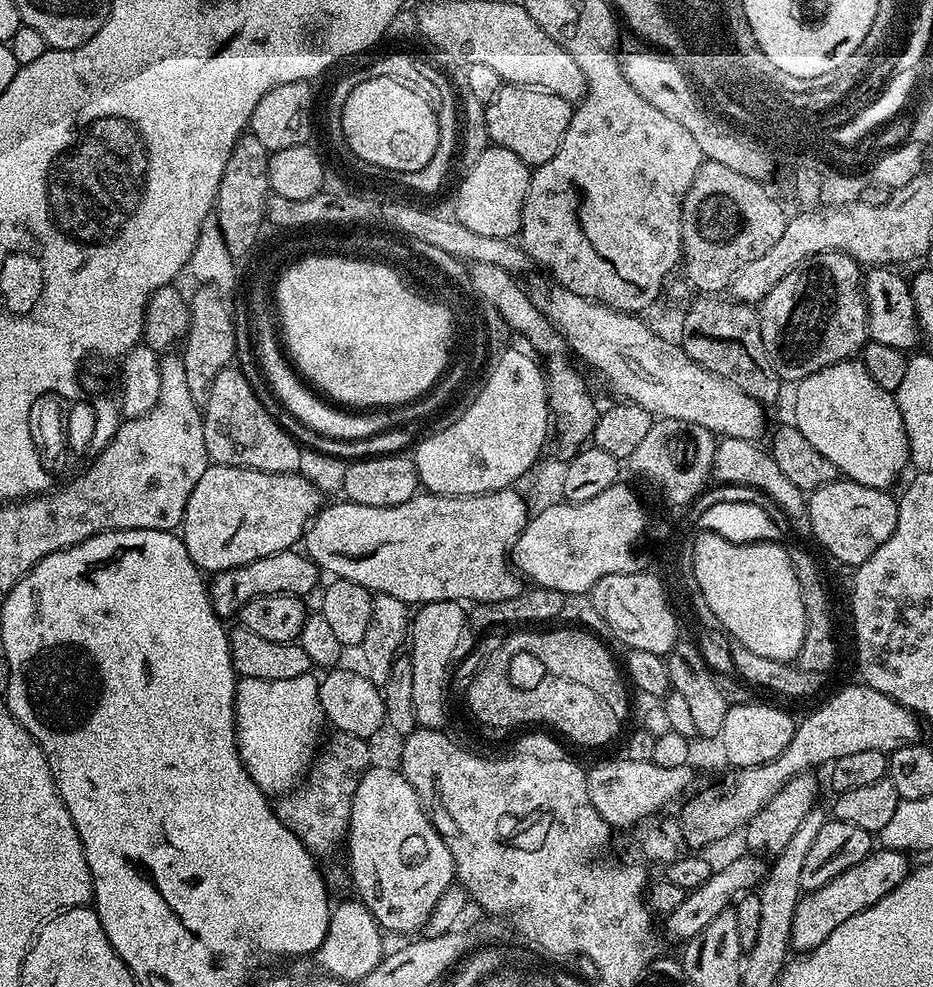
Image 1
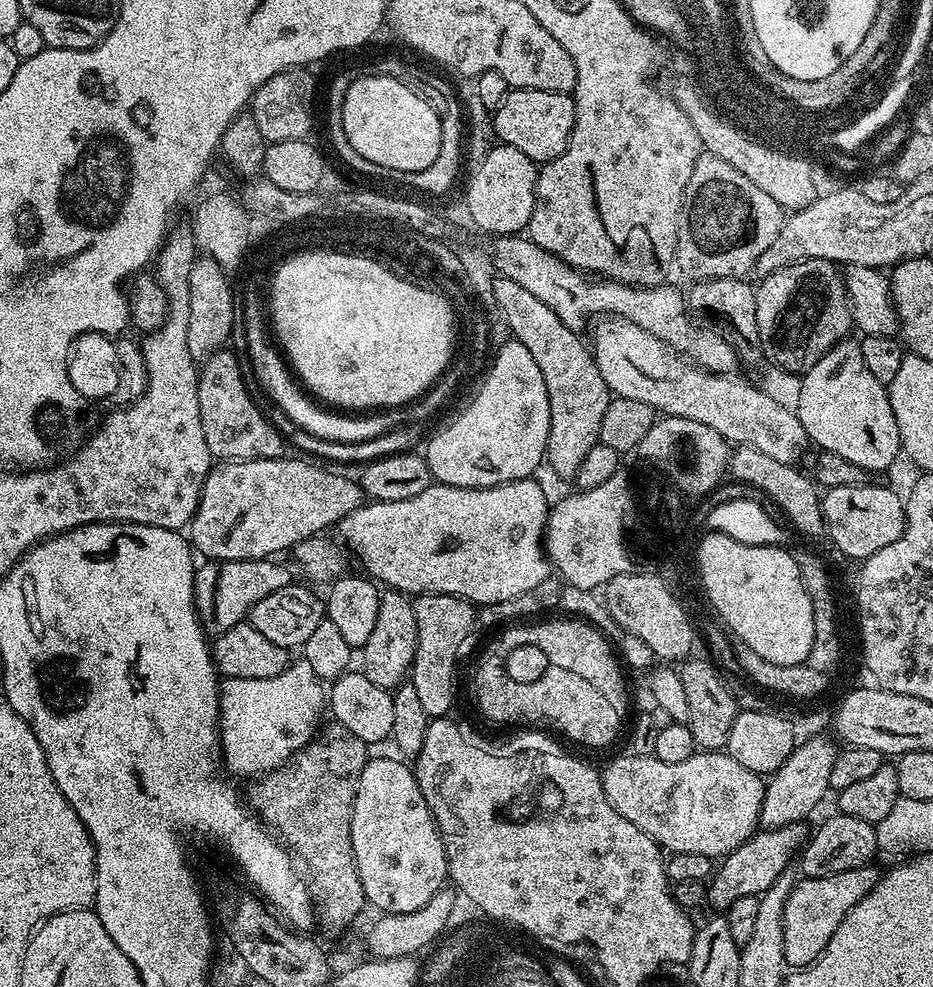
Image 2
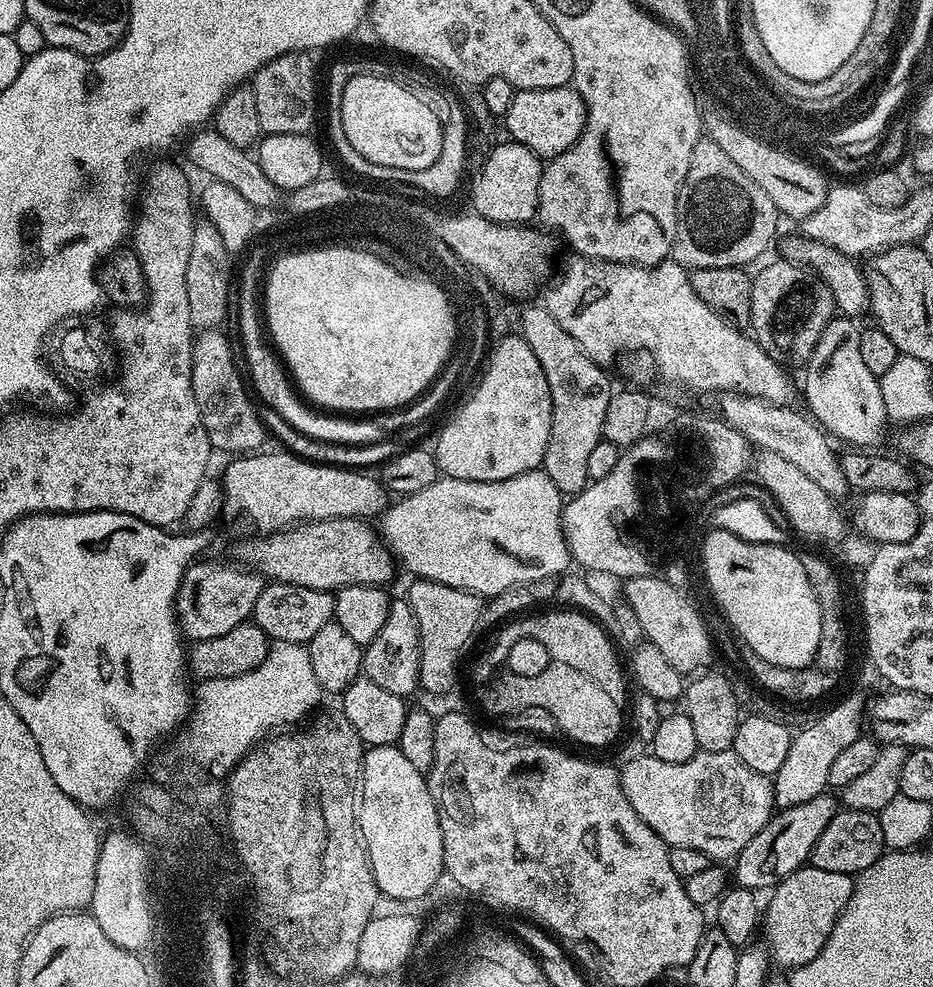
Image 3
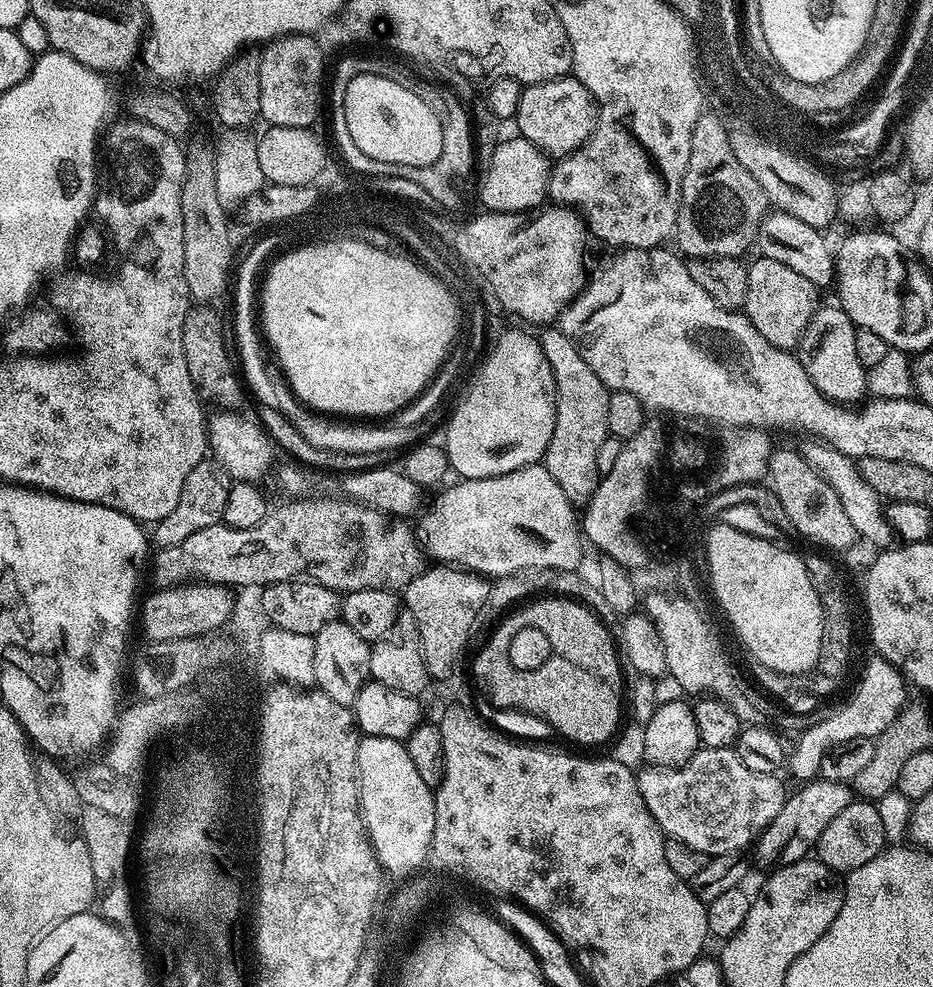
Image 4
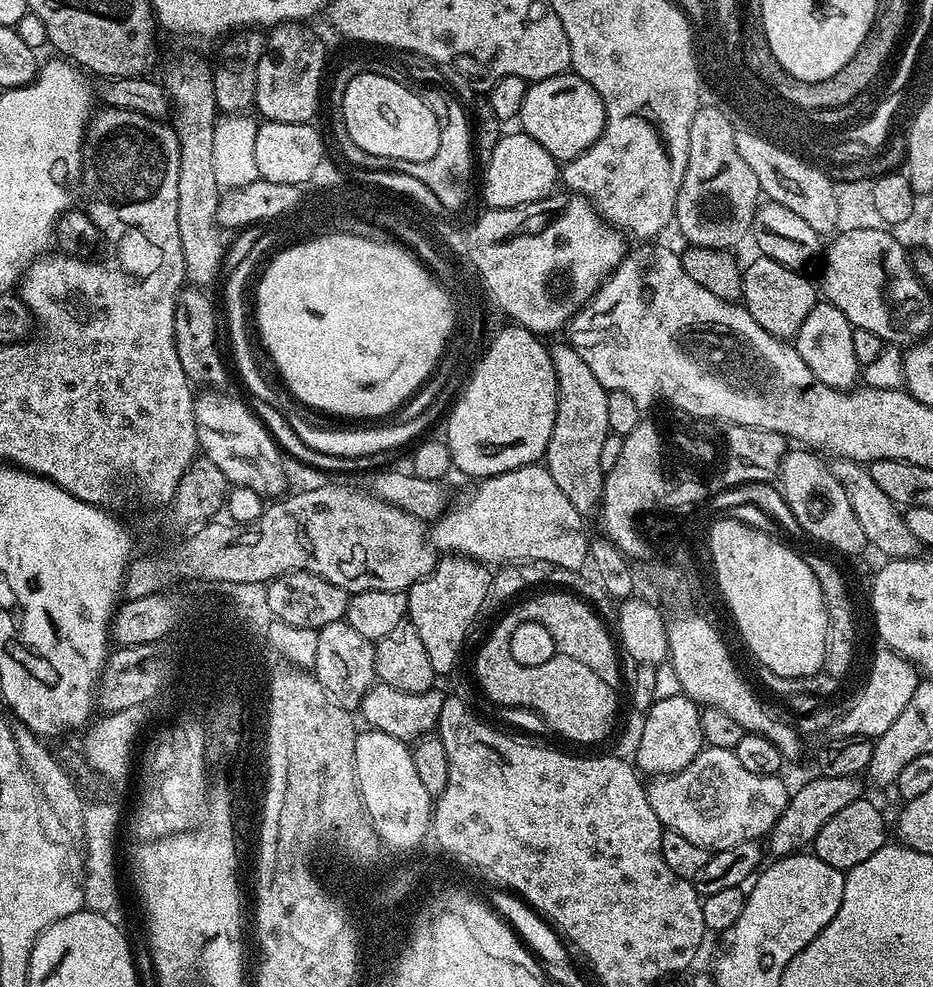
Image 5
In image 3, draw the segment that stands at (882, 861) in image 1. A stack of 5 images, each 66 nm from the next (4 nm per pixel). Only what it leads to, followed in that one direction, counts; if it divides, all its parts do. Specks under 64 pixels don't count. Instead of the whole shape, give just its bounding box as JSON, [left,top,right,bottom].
[762,866,854,970]

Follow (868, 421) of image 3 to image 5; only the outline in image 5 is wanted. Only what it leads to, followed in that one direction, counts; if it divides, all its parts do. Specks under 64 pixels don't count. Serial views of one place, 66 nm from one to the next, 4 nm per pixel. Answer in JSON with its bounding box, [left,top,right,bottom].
[794,302,862,390]

